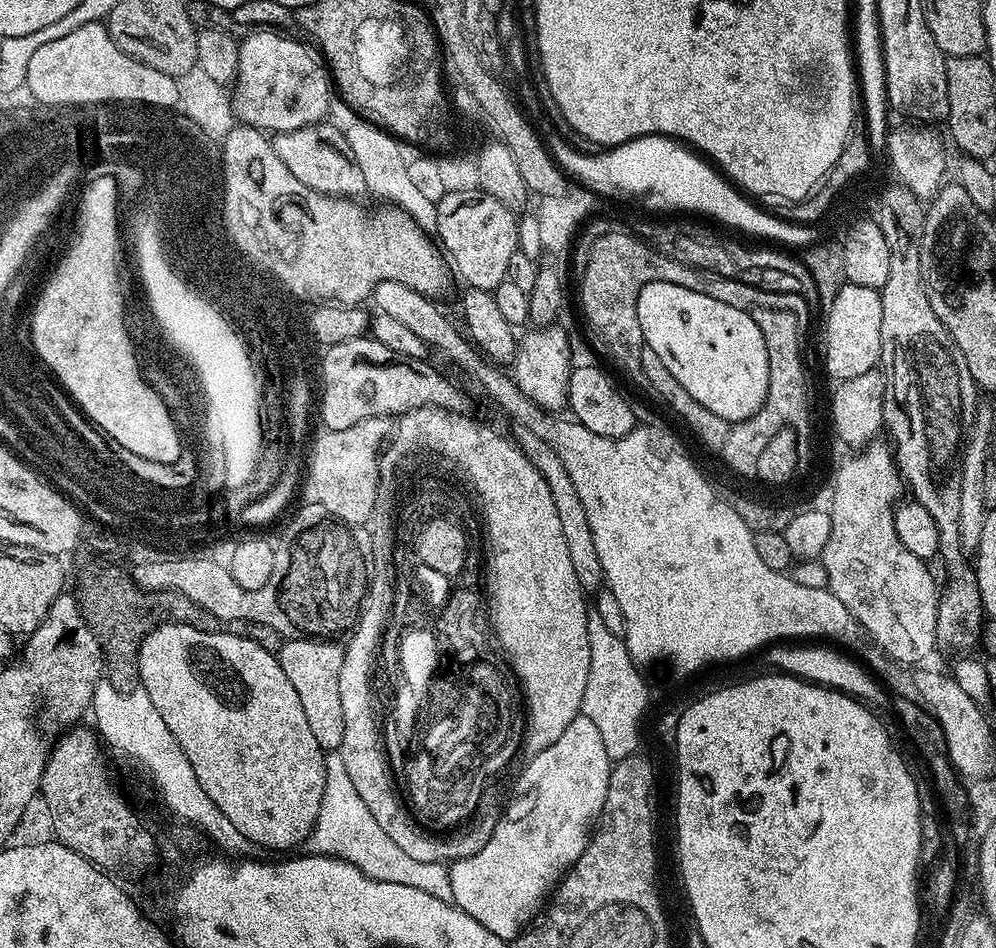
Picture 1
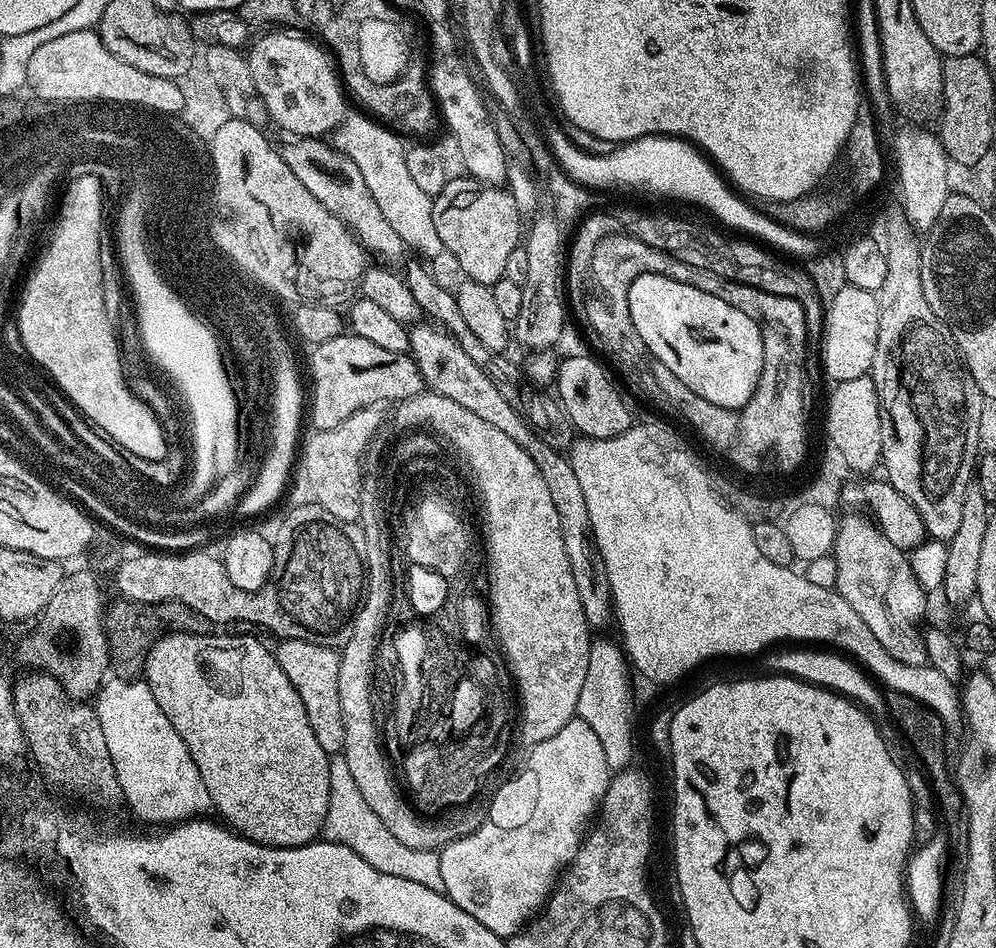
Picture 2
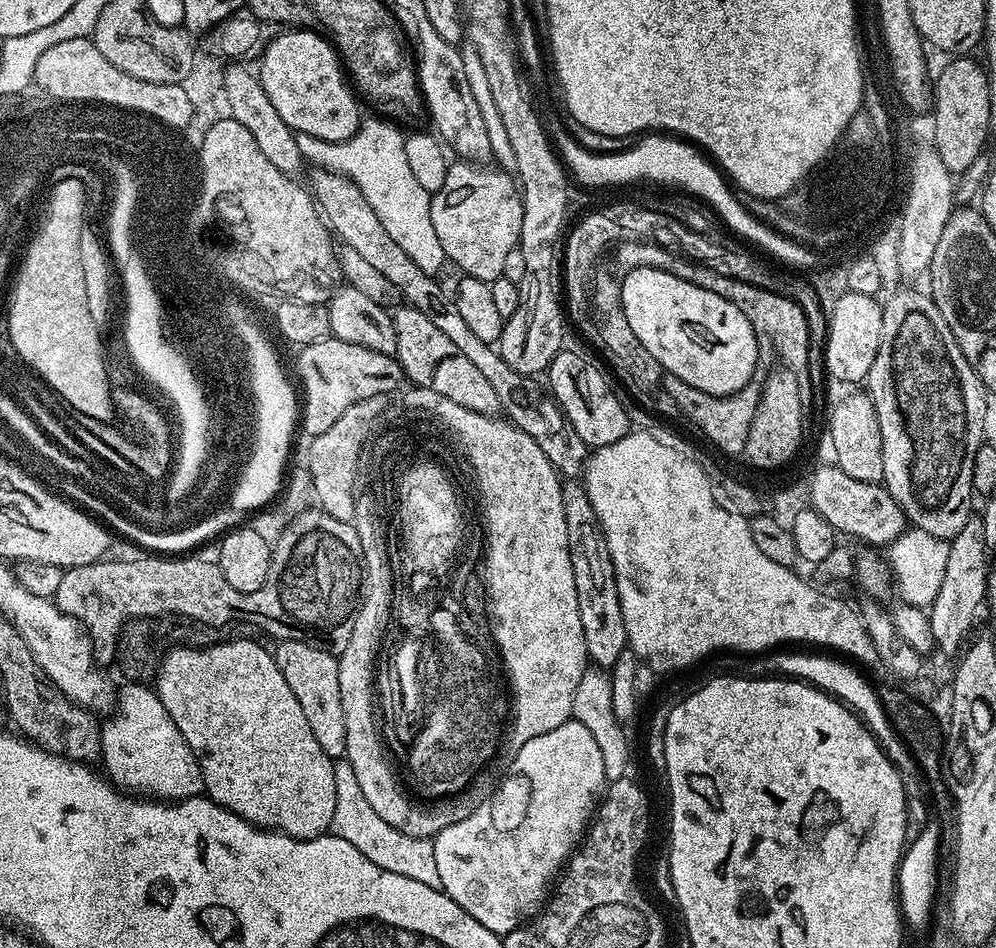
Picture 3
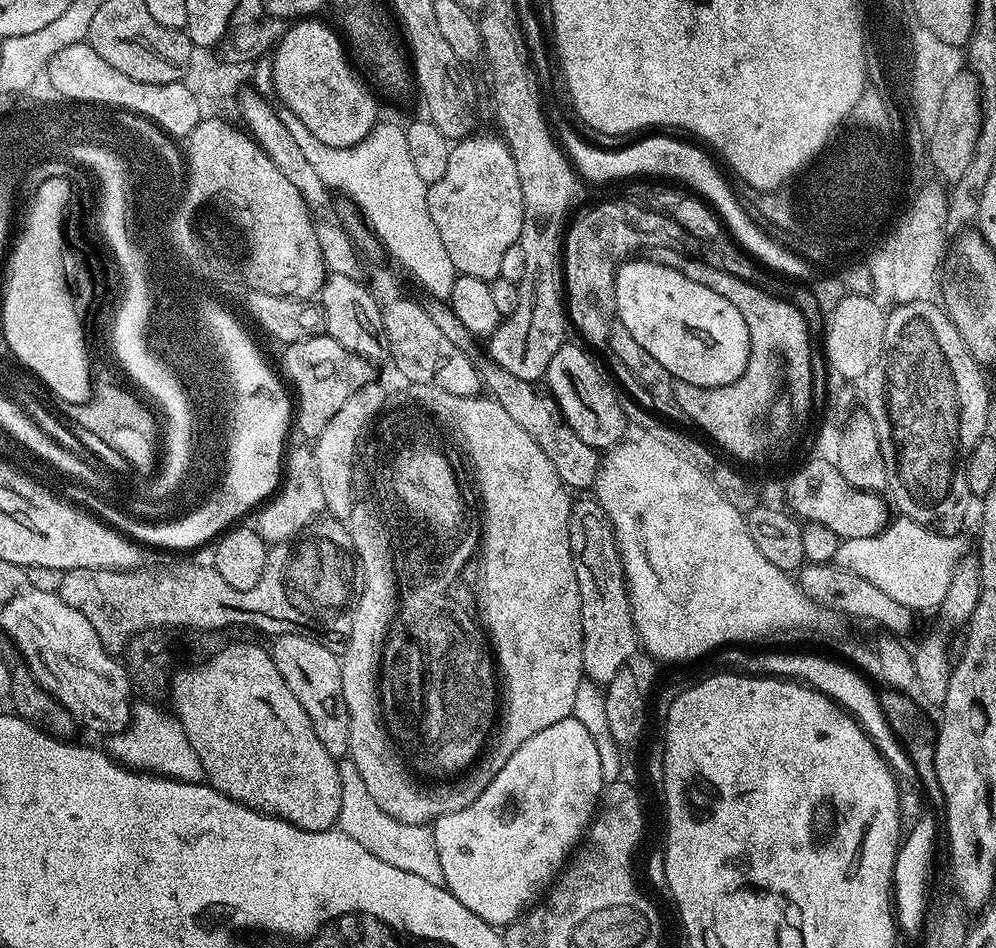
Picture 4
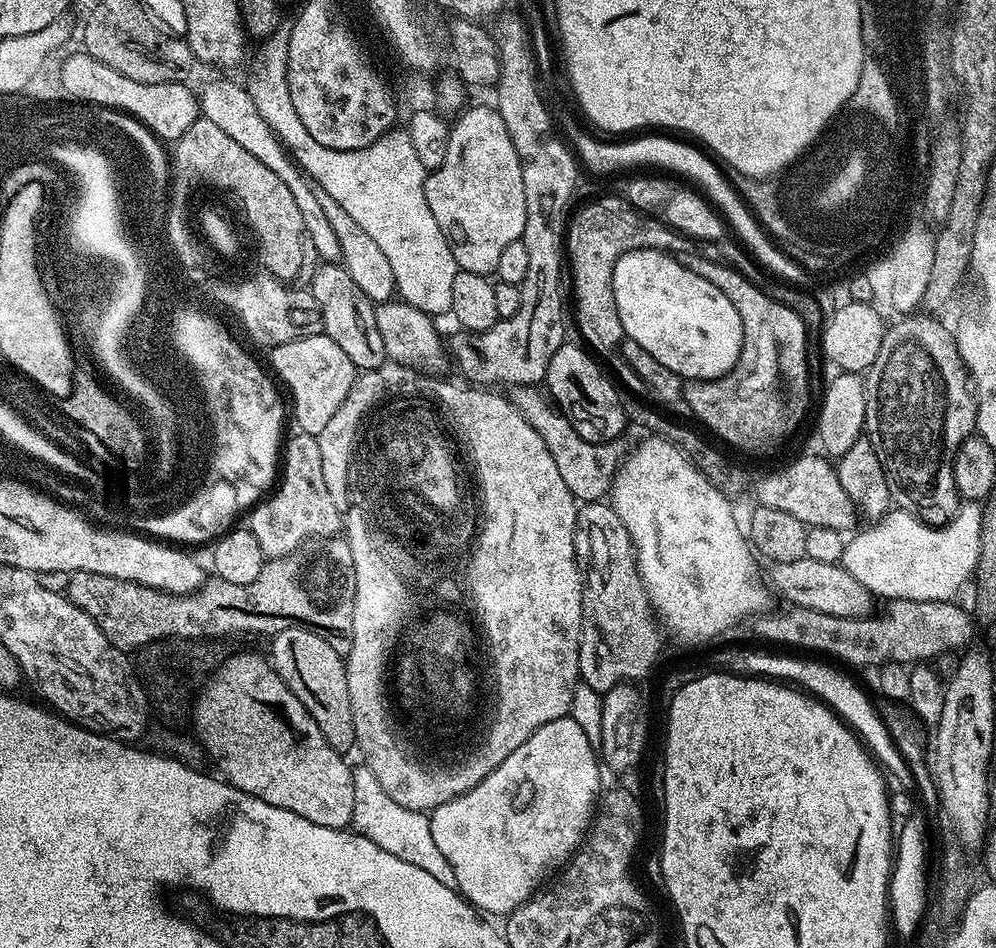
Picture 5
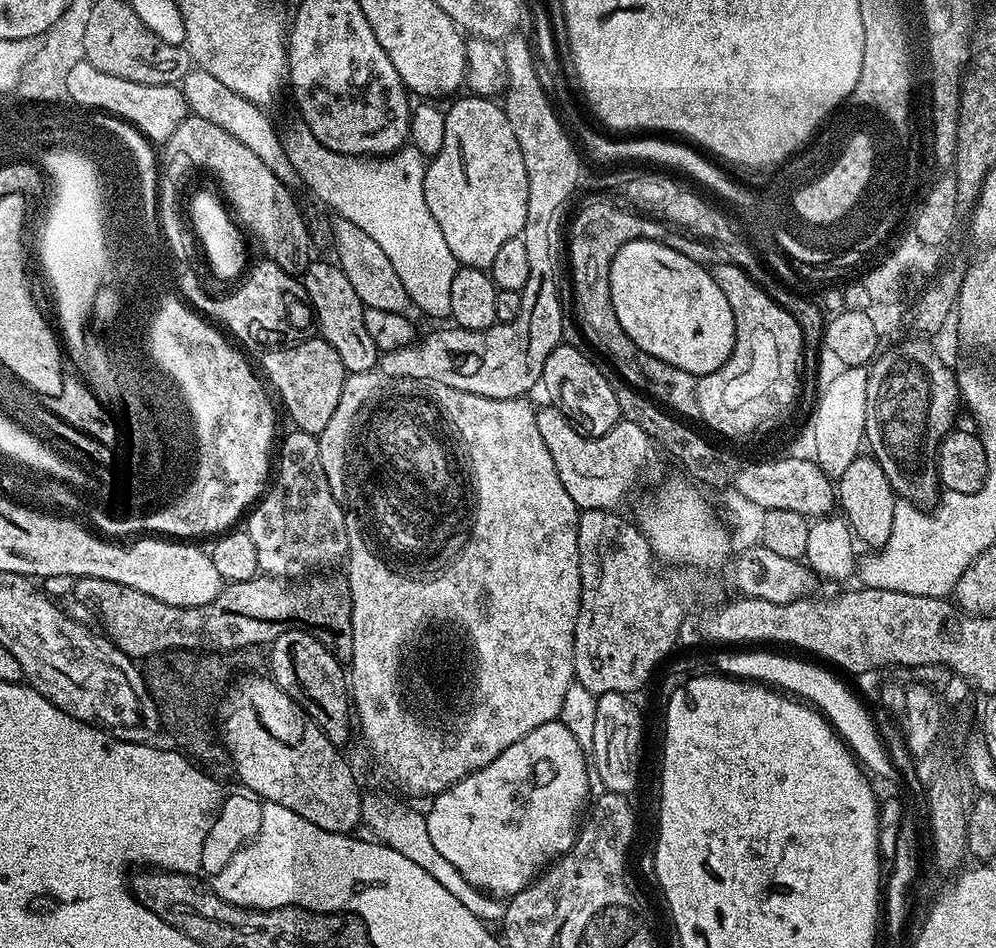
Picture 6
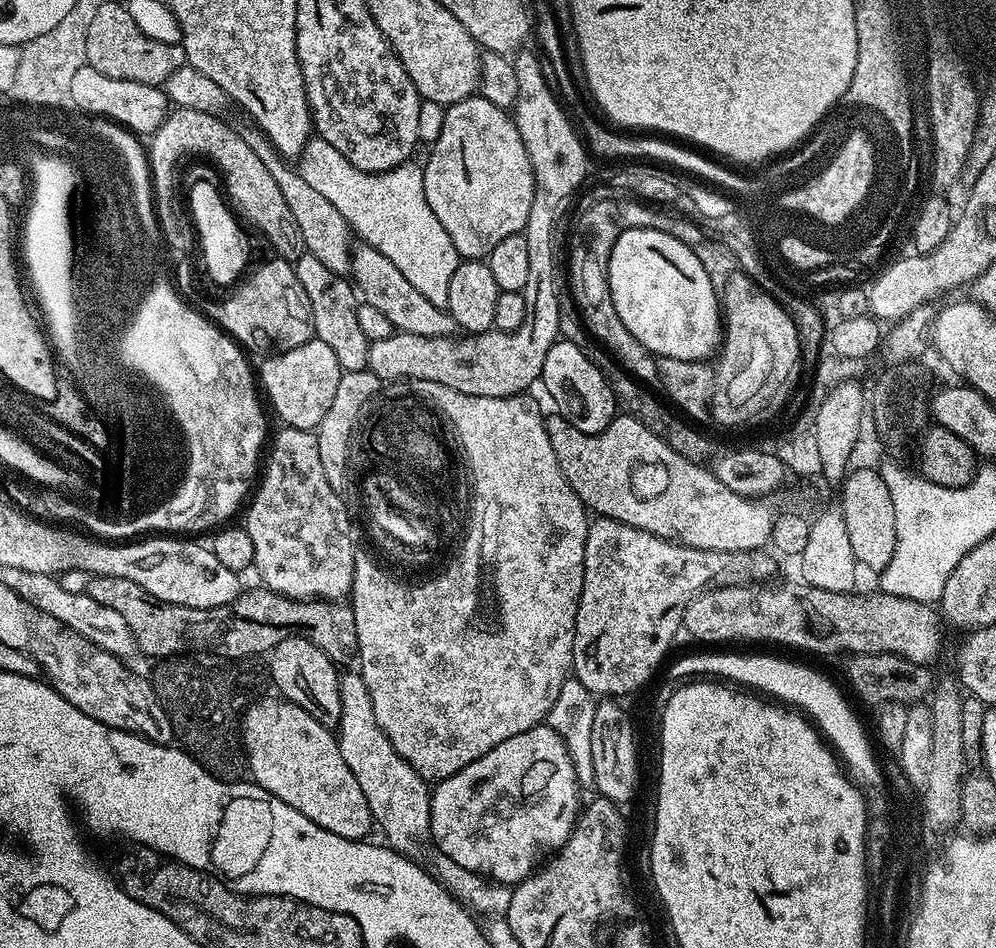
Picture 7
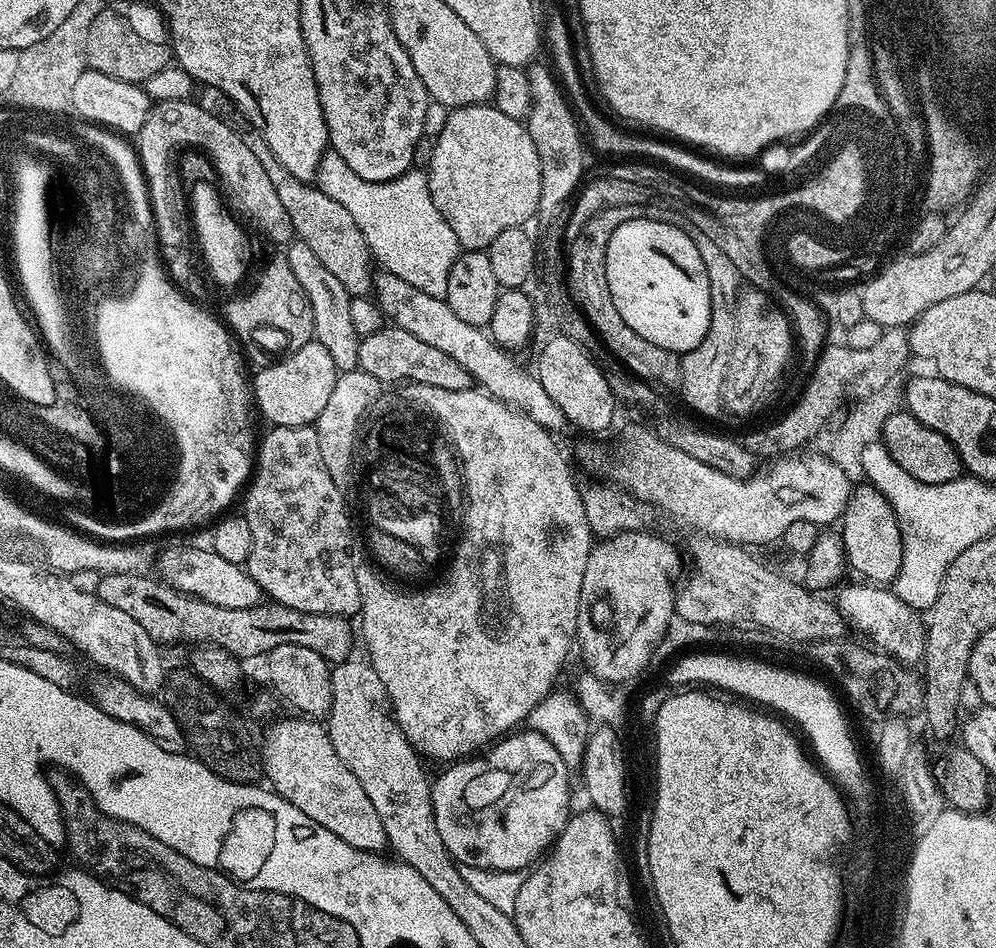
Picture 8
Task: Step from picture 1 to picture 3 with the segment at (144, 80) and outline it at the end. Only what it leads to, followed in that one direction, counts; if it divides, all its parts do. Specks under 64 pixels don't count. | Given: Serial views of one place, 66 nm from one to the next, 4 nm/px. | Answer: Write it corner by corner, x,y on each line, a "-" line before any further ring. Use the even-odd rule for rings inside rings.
82,37
74,38
70,46
62,46
59,49
52,48
49,56
40,56
35,73
36,82
44,83
50,94
56,96
96,96
96,100
109,100
114,104
133,104
142,110
142,114
160,121
163,125
172,130
189,127
192,124
192,103
186,94
183,84
159,84
158,82
142,82
138,78
130,78
130,74
122,74
118,66
110,66
102,54
92,45
92,41
85,44

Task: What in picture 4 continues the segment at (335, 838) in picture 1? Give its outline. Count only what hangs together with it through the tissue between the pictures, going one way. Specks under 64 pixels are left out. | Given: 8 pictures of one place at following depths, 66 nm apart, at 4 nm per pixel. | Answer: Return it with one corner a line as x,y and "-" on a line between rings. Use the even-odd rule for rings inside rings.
351,758
341,759
339,765
340,781
343,784
339,831
354,838
354,842
362,842
366,850
370,850
384,862
390,862
400,870
418,874
420,878
426,878
426,882
443,885
442,862
438,860
432,828
428,824
411,824
392,816
392,813
374,798
374,794
370,794
358,766

